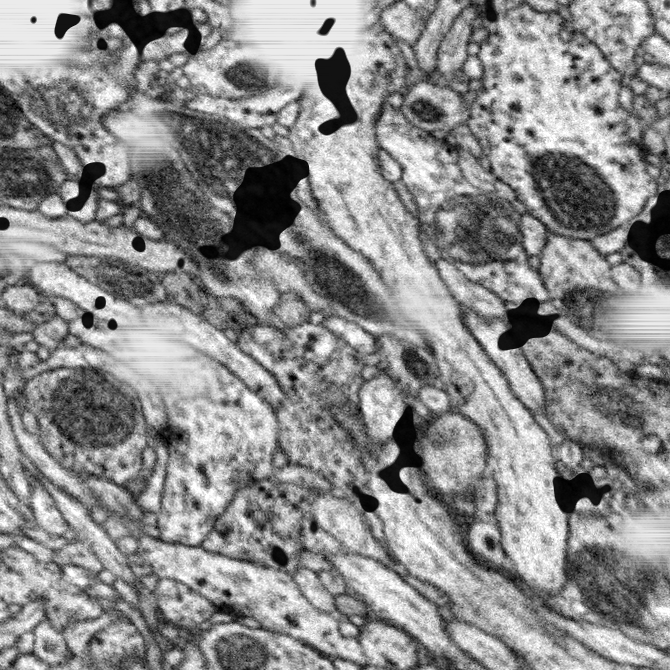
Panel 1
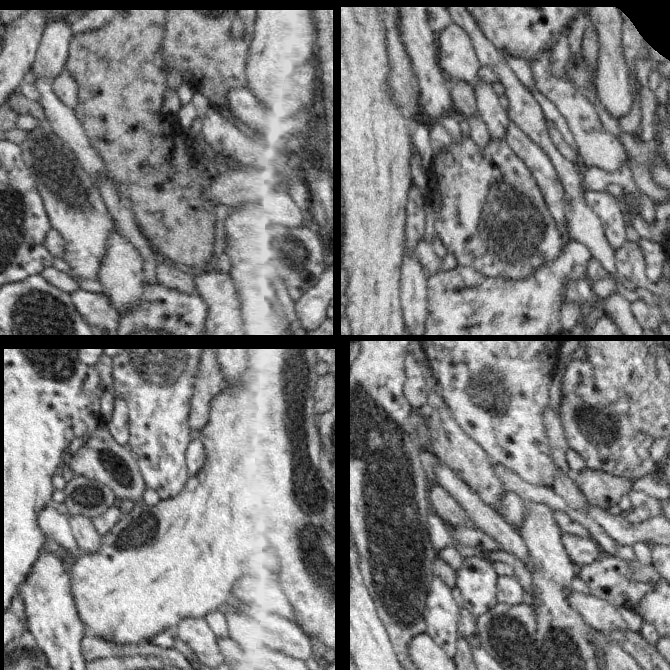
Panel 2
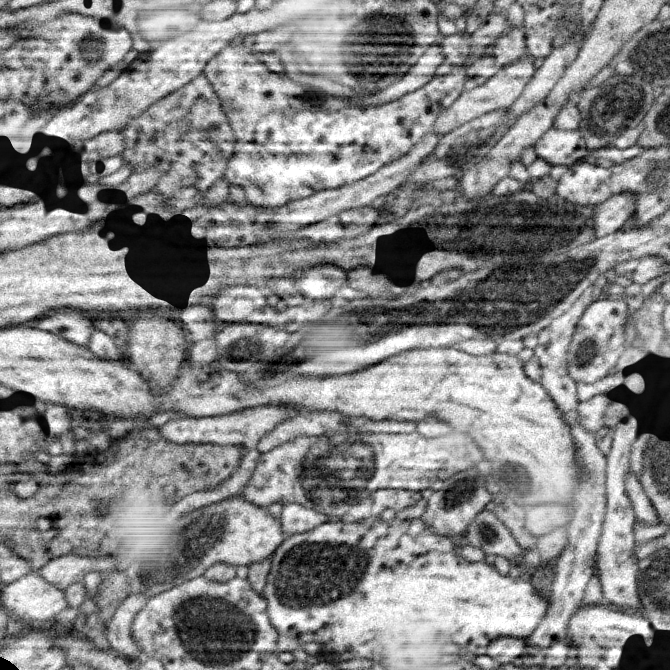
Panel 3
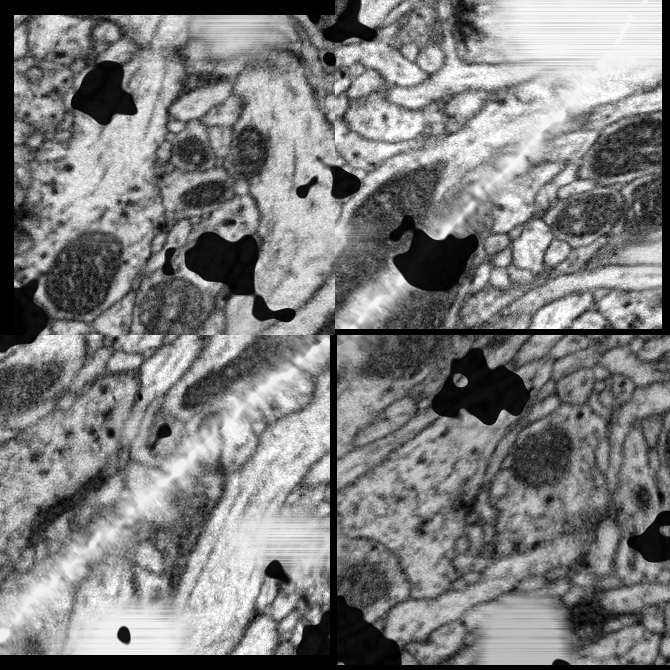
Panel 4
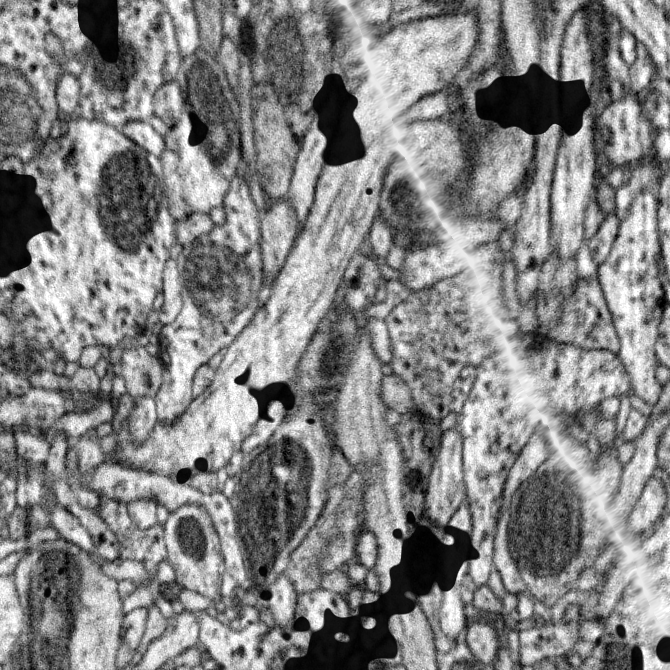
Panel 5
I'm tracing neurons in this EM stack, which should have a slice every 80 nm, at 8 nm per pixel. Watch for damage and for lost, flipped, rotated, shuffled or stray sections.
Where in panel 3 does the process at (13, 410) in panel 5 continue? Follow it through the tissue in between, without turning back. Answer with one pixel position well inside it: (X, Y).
(512, 516)

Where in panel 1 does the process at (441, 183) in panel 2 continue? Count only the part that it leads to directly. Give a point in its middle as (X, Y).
(262, 527)

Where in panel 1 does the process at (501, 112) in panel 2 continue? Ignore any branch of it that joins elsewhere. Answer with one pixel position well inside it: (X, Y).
(308, 582)

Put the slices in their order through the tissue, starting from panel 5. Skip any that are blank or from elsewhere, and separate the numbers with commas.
5, 1, 3, 4, 2

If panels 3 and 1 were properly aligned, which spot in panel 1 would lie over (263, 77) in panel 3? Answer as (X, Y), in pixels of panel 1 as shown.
(177, 494)

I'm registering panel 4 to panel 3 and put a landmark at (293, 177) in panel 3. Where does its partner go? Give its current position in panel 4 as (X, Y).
(386, 484)

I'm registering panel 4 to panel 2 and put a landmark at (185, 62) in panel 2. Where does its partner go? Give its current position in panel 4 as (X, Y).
(29, 573)

